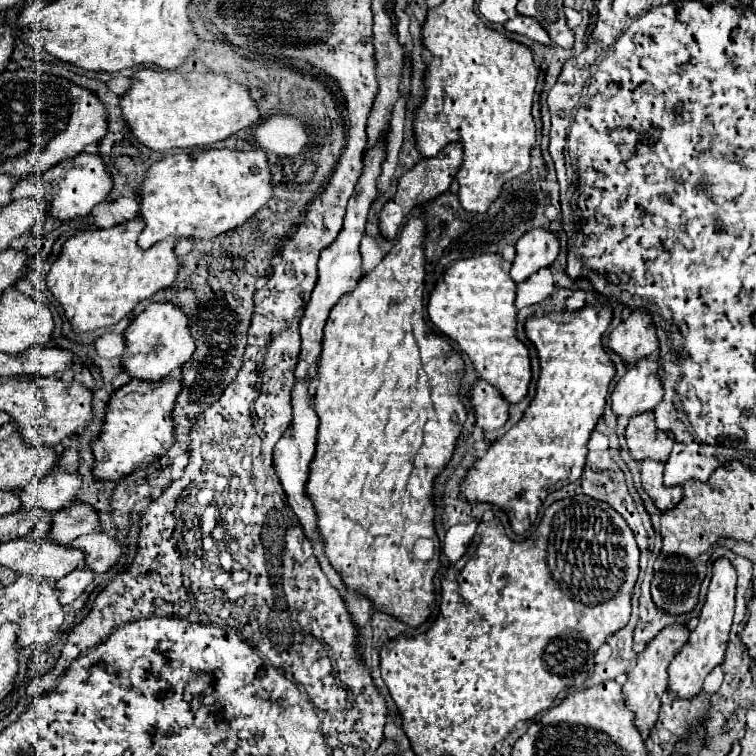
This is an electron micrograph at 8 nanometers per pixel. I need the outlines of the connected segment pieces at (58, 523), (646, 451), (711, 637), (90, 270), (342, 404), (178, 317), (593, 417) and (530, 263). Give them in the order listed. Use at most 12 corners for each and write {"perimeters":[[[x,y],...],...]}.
{"perimeters":[[[73,502],[53,518],[47,538],[71,544],[99,528],[99,512]],[[653,412],[631,416],[625,438],[635,460],[665,462],[673,432],[657,428]],[[713,562],[699,624],[669,664],[669,690],[693,698],[725,658],[735,566]],[[141,216],[73,234],[47,274],[75,332],[117,324],[179,274]],[[427,224],[331,310],[307,492],[345,586],[427,620],[465,362]],[[151,302],[125,330],[123,368],[161,380],[195,352],[191,320]],[[613,308],[525,322],[541,360],[523,420],[461,486],[517,534],[577,480],[615,364]],[[533,228],[519,238],[511,274],[521,282],[557,258],[559,236]]]}

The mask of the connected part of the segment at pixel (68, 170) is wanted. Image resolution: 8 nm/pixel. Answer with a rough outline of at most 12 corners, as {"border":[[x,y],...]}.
{"border":[[81,152],[19,180],[61,220],[87,216],[113,190],[103,156]]}

